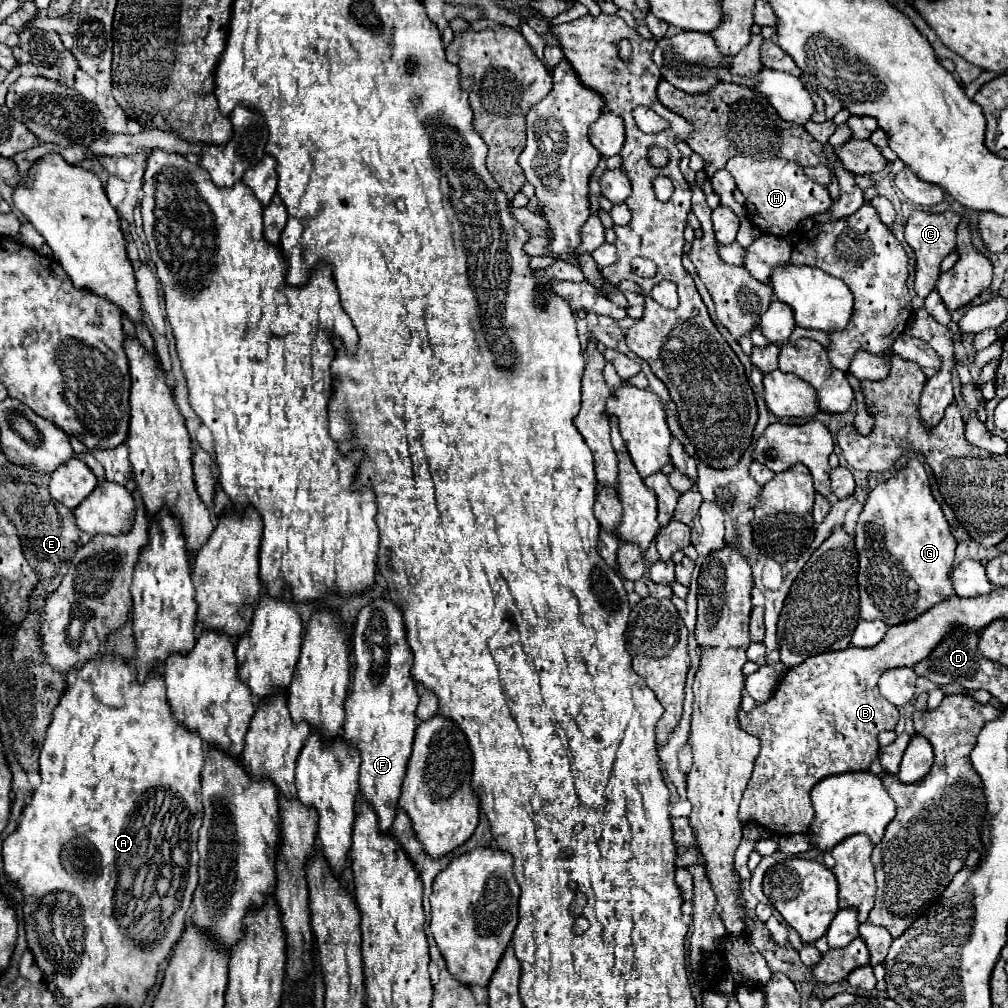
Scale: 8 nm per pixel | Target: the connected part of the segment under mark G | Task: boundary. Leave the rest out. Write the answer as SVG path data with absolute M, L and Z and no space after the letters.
M911 458L893 478L877 484L863 512L859 514L855 528L855 546L859 554L859 594L861 594L861 618L863 620L883 620L887 626L913 620L927 612L935 604L953 596L949 572L955 556L955 536L943 516L939 502L931 494L929 474L919 458Z

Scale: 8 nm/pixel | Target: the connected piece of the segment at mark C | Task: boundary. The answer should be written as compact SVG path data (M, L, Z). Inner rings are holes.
M915 210L909 220L905 222L905 240L915 252L915 292L921 298L927 298L929 292L935 288L935 282L939 278L939 266L941 260L955 250L957 244L957 226L961 218L953 212L943 214L927 214L923 210Z

